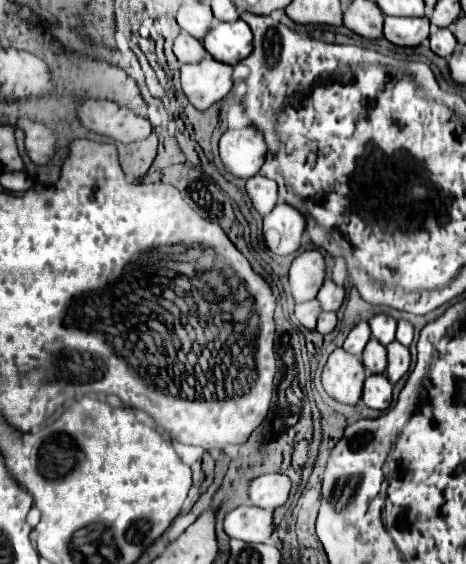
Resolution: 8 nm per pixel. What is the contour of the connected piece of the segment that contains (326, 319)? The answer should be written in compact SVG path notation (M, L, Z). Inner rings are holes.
M321 312L319 320L317 320L317 332L319 334L329 334L329 332L333 332L335 324L337 324L335 312Z

